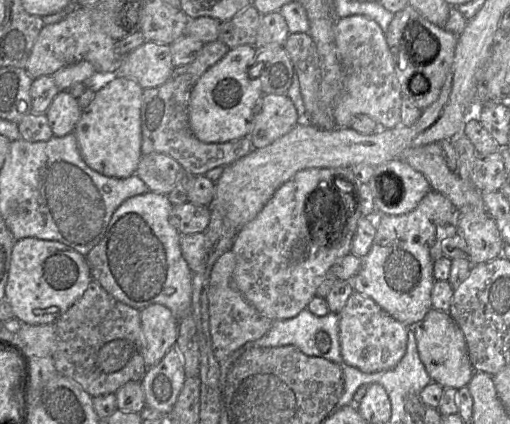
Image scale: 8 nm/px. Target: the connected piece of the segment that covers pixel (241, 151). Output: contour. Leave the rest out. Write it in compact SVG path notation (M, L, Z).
M221 40L204 44L190 63L175 67L169 78L160 86L143 89L141 105L141 153L163 153L176 160L194 176L205 175L215 167L225 167L246 156L253 148L249 136L224 143L204 143L197 139L189 125L189 99L198 79L221 60L229 48Z

